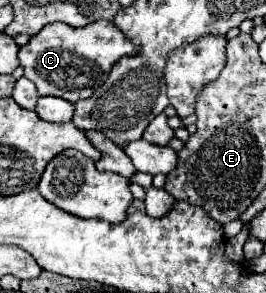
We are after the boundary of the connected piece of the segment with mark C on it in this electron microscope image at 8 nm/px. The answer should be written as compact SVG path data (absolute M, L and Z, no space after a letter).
M98 20L82 28L54 22L34 34L28 44L20 46L18 60L24 68L24 76L36 84L40 96L58 96L76 104L78 100L88 98L106 80L118 58L138 52L140 50L110 20Z

